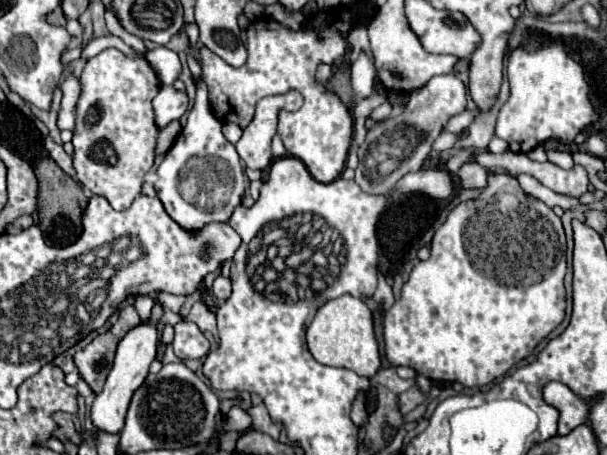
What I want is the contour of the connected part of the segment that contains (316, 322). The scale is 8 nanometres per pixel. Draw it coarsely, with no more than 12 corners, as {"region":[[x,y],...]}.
{"region":[[344,294],[320,306],[306,340],[320,364],[372,378],[372,312]]}

